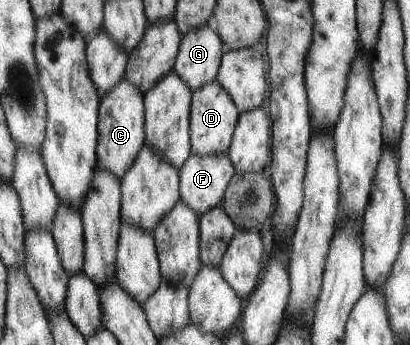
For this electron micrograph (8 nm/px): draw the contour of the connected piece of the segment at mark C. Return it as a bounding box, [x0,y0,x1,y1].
[96,78,144,180]

